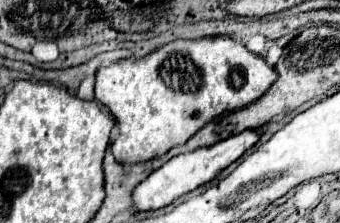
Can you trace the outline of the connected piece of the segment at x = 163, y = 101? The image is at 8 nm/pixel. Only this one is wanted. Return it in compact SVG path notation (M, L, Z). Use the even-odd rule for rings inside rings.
M213 36L197 40L179 38L157 48L145 58L117 60L109 66L99 68L95 82L95 100L107 106L117 120L119 134L111 144L111 152L117 158L117 162L139 164L167 154L173 146L189 140L195 132L199 132L205 124L209 124L217 116L245 108L247 104L255 102L271 88L275 80L277 80L275 68L267 66L267 62L261 56L249 52L243 44L239 44L229 36Z

